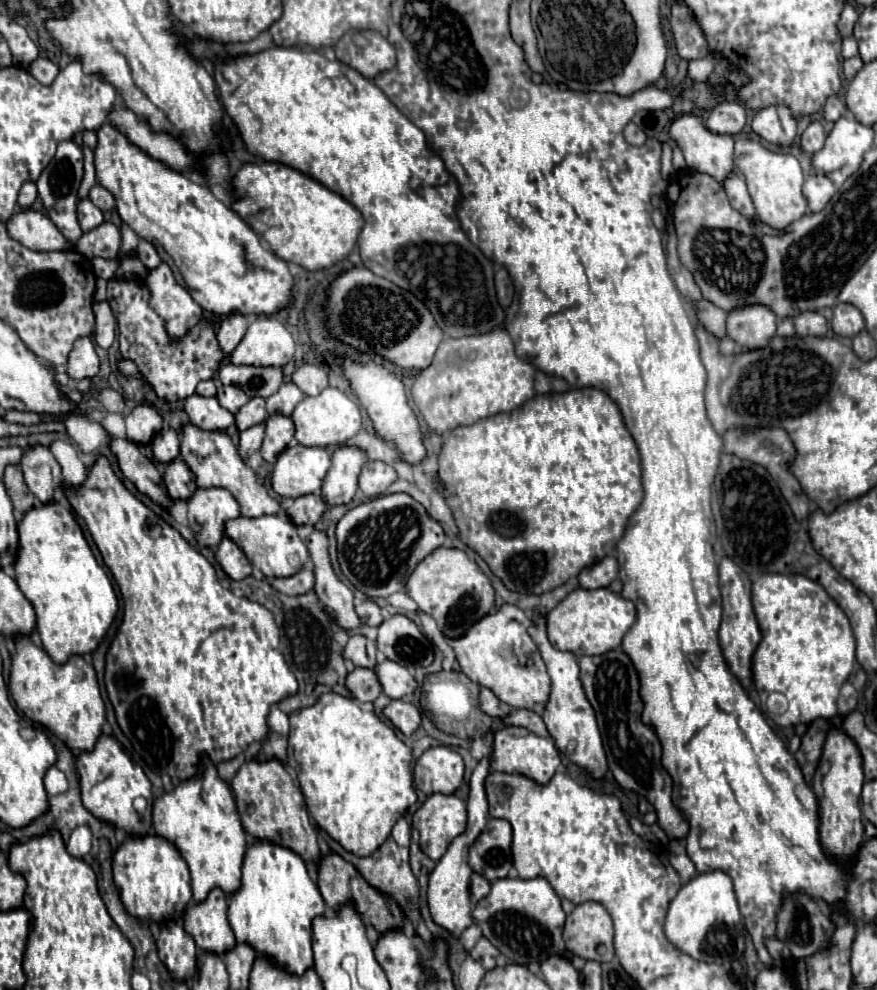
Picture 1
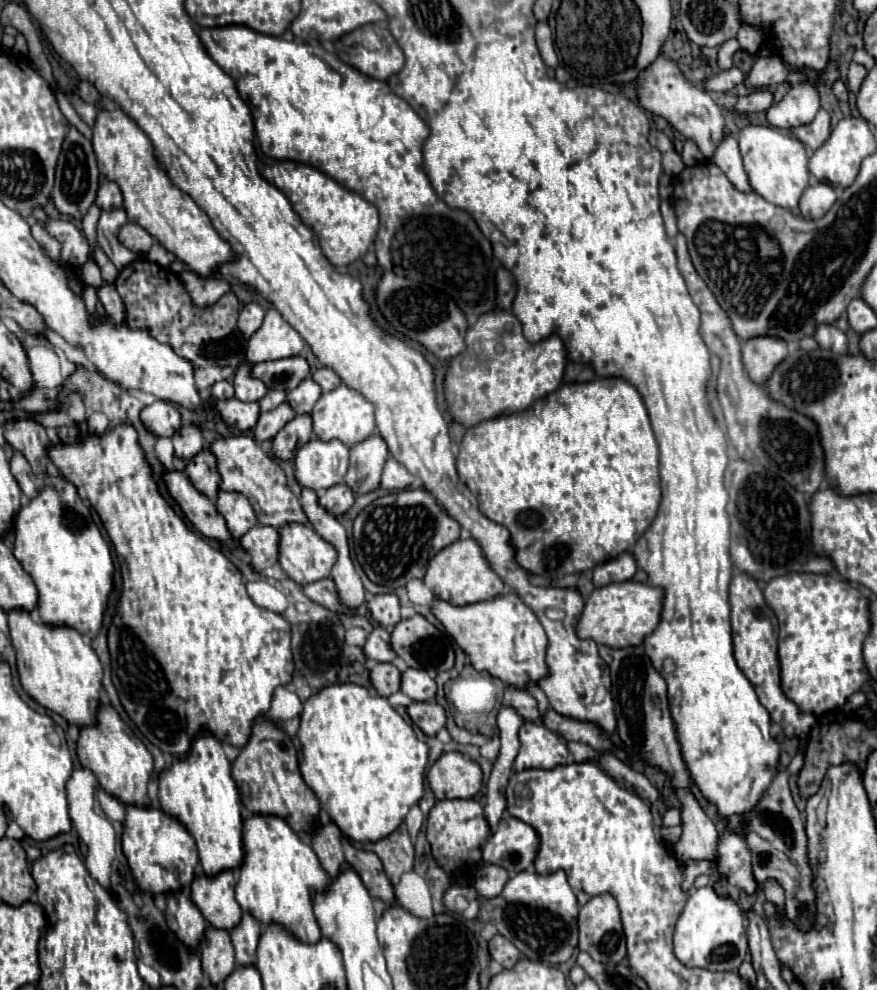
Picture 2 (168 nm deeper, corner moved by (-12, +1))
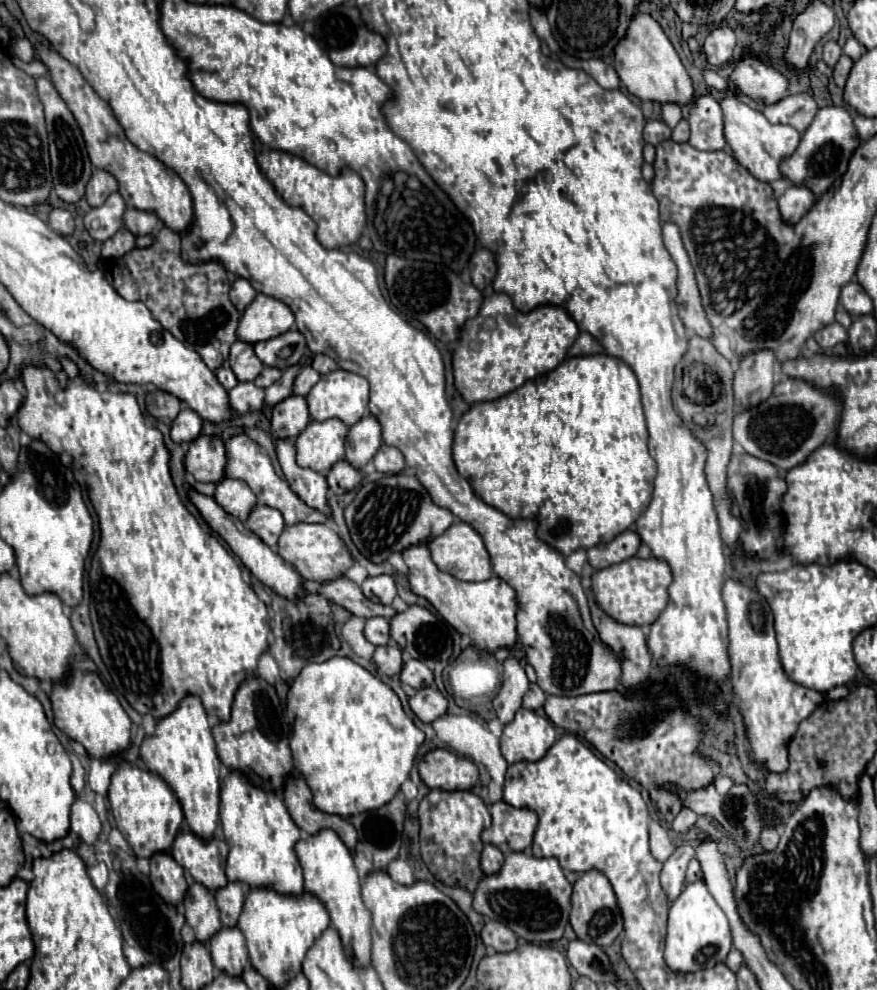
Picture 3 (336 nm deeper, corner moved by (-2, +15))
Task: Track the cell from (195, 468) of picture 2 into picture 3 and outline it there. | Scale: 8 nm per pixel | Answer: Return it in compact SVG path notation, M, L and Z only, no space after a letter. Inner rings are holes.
M201 435L195 439L185 455L187 471L203 483L221 483L225 477L225 443L221 437Z

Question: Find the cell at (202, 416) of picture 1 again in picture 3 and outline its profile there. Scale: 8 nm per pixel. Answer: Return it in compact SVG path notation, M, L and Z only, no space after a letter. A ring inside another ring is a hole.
M239 383L229 391L231 407L239 413L261 413L265 407L265 389L253 383Z

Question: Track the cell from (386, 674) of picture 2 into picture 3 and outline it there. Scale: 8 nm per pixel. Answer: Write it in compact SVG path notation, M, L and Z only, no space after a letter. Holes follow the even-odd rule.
M395 643L381 645L381 647L377 647L377 649L375 649L373 663L375 663L377 671L379 671L379 673L383 673L383 675L387 675L387 677L399 675L399 673L401 673L401 665L403 665L401 649L399 649Z

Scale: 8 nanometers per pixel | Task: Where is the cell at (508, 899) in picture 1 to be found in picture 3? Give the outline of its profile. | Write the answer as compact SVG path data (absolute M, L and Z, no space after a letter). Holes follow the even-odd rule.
M523 851L511 853L501 871L479 881L473 893L473 909L487 919L507 925L529 943L551 943L563 937L569 923L571 883L565 879L557 859L537 859Z

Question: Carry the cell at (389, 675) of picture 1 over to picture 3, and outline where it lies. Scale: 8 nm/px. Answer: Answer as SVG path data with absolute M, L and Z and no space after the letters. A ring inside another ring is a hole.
M409 659L409 661L403 665L401 681L403 681L405 685L413 687L413 689L421 689L421 687L433 685L435 677L433 677L433 671L431 671L423 661Z

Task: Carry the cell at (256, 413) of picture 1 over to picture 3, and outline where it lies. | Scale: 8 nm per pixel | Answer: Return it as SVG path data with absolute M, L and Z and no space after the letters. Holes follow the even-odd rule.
M265 367L259 375L257 375L257 379L253 381L257 387L269 387L273 381L277 381L279 377L281 377L281 369L273 369L273 367Z

